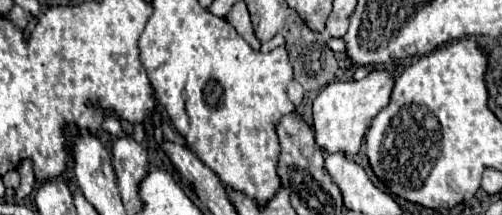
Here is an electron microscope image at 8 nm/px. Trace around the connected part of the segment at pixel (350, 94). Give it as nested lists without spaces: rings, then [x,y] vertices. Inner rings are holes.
[[[373,69],[363,79],[329,83],[313,101],[313,129],[315,141],[329,153],[359,153],[363,137],[371,125],[371,119],[383,111],[391,99],[395,85],[395,73],[391,69]]]

